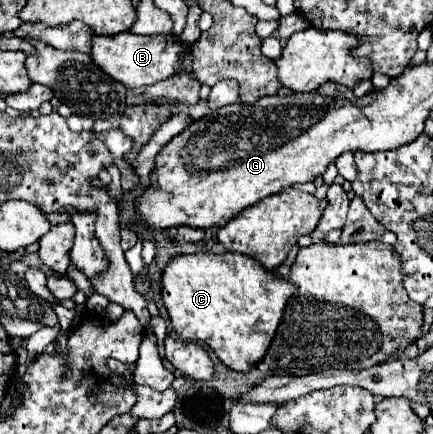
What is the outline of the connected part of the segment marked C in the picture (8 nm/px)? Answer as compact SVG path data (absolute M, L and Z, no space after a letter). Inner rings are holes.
M241 253L179 255L169 261L161 275L161 299L179 337L187 341L203 341L227 367L235 371L249 371L263 359L271 337L275 335L275 329L283 317L285 303L295 293L295 289L297 287L293 283L279 279L273 271L263 269L259 261Z

